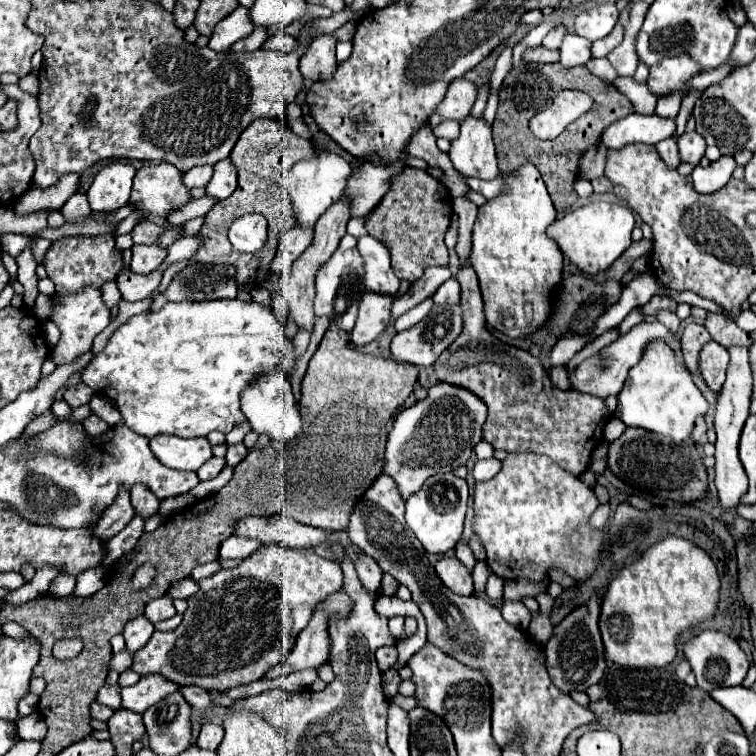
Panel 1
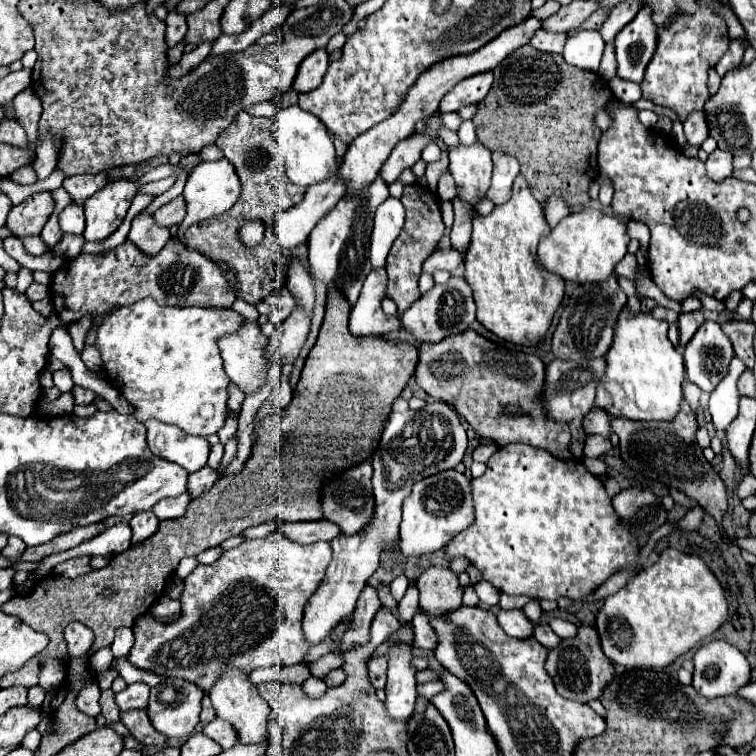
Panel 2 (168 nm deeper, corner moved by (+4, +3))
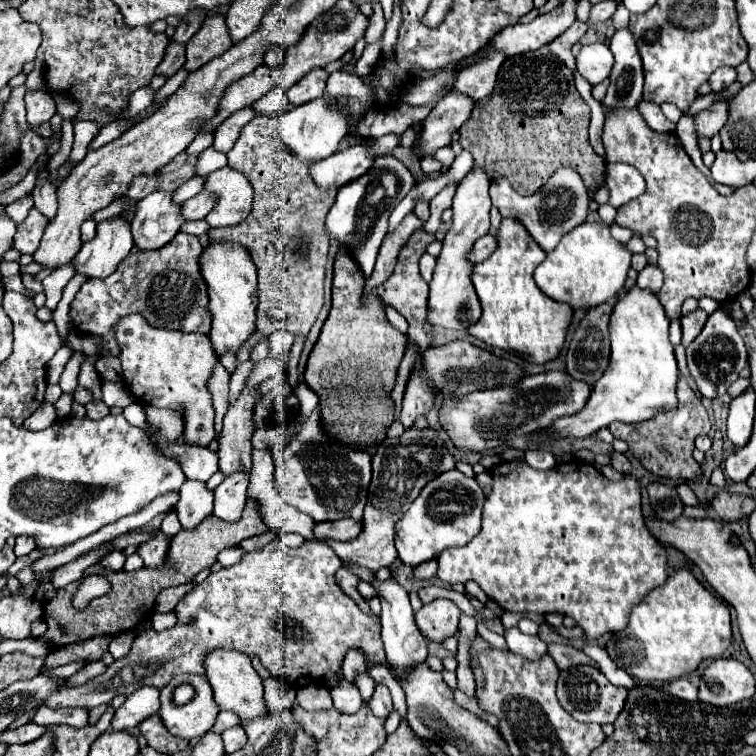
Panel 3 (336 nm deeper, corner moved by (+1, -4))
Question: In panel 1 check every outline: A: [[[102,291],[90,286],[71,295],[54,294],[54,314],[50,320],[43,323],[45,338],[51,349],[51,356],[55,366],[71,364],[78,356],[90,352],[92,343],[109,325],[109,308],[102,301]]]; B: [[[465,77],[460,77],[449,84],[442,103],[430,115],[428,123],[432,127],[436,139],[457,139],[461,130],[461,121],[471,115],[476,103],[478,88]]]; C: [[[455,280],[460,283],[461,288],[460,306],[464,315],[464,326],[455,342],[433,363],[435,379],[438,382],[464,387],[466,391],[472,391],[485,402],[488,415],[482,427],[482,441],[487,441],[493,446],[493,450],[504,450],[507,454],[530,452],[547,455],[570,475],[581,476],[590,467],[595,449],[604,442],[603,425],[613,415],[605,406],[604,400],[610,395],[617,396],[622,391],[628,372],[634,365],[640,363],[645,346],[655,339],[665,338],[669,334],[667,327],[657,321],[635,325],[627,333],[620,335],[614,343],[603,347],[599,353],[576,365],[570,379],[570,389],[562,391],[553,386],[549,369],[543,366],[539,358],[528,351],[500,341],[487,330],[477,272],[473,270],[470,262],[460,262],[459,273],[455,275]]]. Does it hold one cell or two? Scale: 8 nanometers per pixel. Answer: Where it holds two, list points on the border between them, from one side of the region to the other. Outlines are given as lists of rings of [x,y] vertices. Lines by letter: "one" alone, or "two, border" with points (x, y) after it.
A: two, border (50, 320), (60, 333), (59, 339), (51, 349)
B: two, border (459, 122), (452, 118), (446, 118), (432, 128)
C: two, border (570, 388), (587, 393), (604, 399)

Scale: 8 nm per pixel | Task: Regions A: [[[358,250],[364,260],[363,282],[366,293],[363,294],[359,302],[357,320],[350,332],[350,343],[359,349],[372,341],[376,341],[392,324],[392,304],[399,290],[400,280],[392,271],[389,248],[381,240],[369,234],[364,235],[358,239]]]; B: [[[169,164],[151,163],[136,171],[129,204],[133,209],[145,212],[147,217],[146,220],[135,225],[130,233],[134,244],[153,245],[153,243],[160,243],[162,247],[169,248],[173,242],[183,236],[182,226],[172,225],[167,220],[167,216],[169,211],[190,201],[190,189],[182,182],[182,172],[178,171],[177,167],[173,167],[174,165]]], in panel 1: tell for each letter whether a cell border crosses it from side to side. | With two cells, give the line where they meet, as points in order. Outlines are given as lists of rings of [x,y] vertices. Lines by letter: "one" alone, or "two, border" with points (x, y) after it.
A: two, border (366, 291), (370, 290), (375, 293), (388, 294), (393, 298)
B: two, border (146, 220), (159, 222), (163, 226), (163, 230), (157, 236), (157, 242)

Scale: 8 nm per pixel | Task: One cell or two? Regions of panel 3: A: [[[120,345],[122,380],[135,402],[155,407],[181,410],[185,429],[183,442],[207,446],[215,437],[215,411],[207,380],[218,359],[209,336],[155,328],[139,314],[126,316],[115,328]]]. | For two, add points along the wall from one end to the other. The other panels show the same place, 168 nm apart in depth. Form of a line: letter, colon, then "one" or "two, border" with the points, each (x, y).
A: one

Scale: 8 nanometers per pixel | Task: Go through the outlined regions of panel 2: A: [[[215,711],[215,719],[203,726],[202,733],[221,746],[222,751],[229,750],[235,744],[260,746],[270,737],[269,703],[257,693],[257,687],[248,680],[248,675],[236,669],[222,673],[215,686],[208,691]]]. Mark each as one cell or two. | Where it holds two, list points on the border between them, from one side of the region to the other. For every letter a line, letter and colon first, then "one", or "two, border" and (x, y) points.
A: two, border (216, 717), (223, 719), (232, 728), (237, 742)

